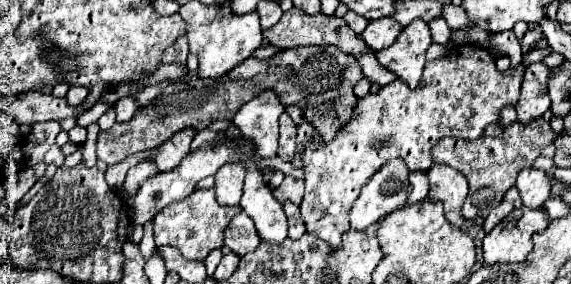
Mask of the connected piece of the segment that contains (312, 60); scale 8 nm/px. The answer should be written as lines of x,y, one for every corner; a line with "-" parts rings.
309,45
309,47
281,49
269,59
249,57
243,63
239,63
237,67
233,67
227,75
223,75
223,79
201,79
201,77
193,75
187,81
169,85
155,101
151,101
145,107
139,107
135,111
135,115
131,117
131,121
115,123
107,133
99,133
99,137
97,137
97,159
105,161
107,165
113,165
113,163
127,159
133,153
151,151
153,147
159,147
159,143
165,143
167,139
171,139
171,135
175,135
175,131
181,131
183,127
195,127
197,131
201,131
201,129
207,129
207,125
213,121
219,121
219,119
231,121
243,103
251,101
255,95
259,95
267,89
275,91
275,95
279,97
279,103
283,103
283,107
287,107
287,105
299,107
303,117
311,119
319,139
323,139
323,143
329,143
339,133
339,129
343,129
347,125
347,119
351,119
351,115
355,115
355,101
359,101
359,97
355,95
353,87
363,77
365,75
361,71
359,61
353,55
347,55
347,53
343,53
331,45
319,45
319,47

